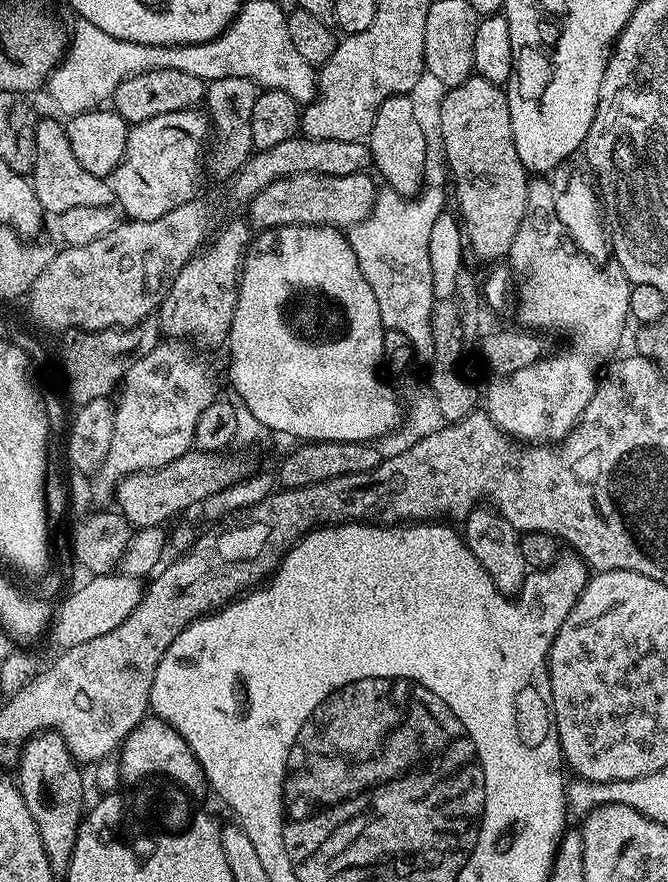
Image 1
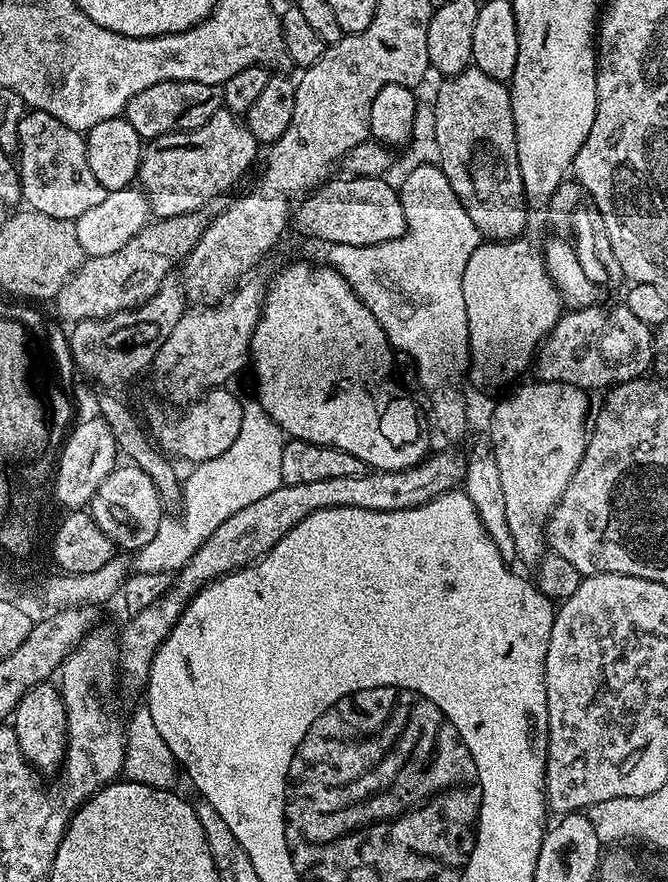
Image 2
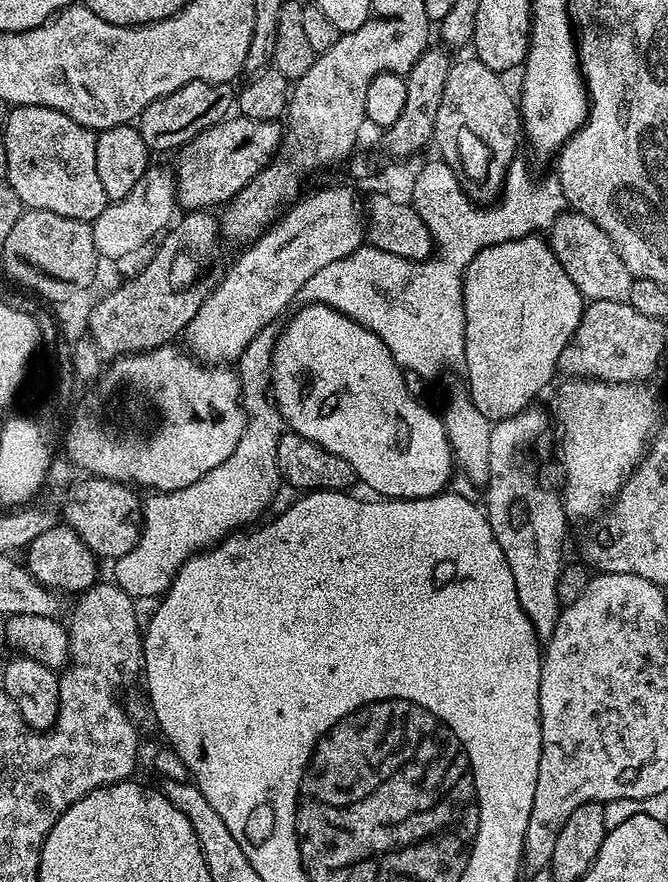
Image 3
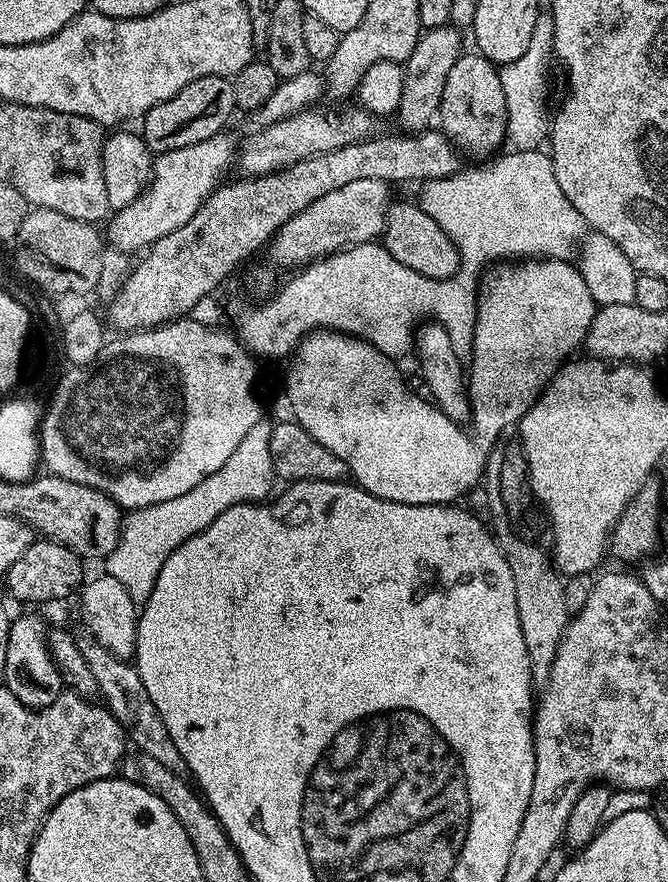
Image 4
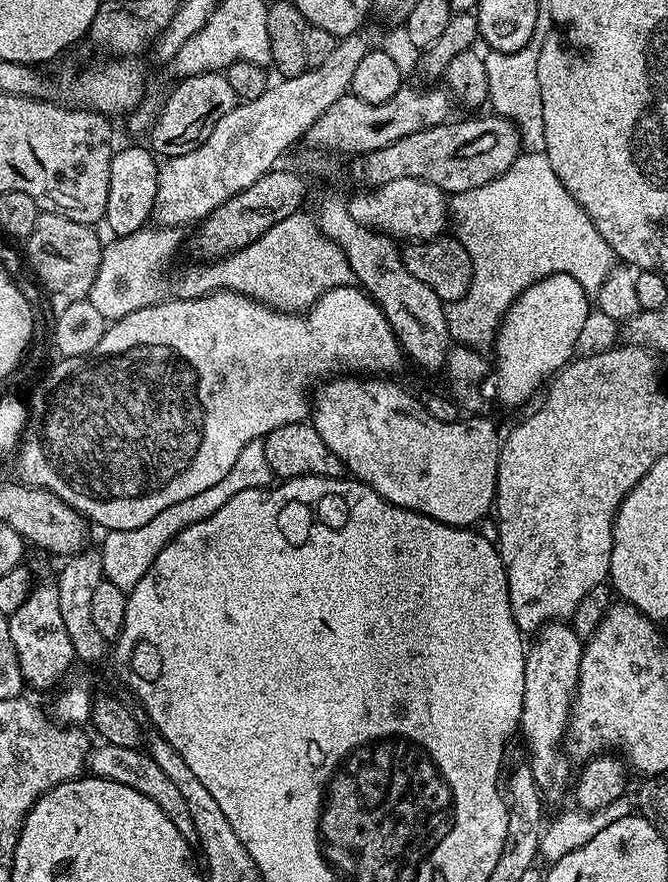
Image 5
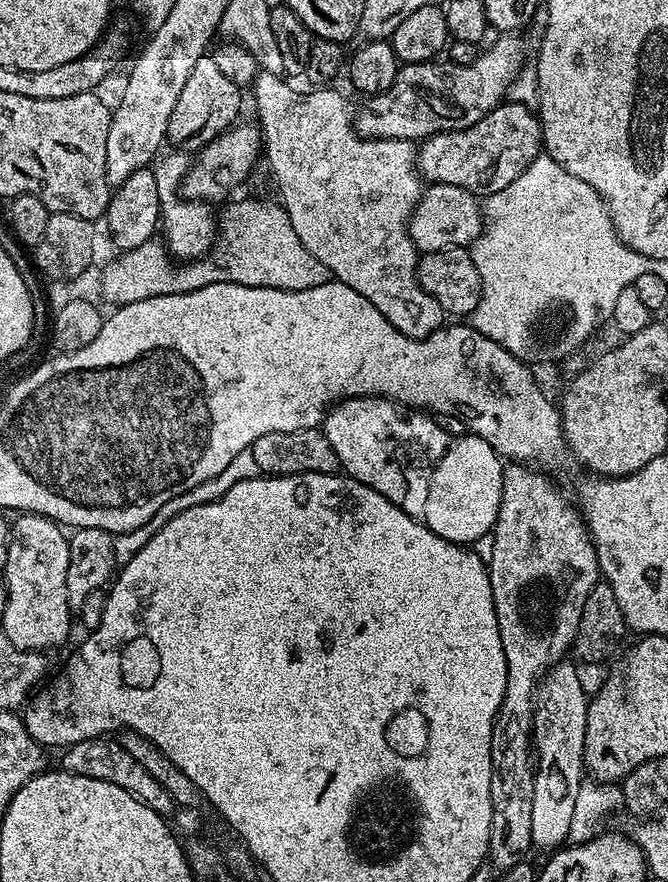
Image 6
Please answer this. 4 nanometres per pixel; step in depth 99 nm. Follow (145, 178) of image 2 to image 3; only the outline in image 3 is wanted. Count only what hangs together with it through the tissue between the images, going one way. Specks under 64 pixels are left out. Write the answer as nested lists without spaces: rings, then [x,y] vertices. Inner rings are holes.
[[[239,114],[202,130],[202,134],[198,134],[175,153],[174,179],[179,207],[184,210],[212,210],[215,209],[215,204],[227,205],[228,201],[234,199],[274,159],[280,150],[281,139],[282,128],[277,121],[251,120]]]

